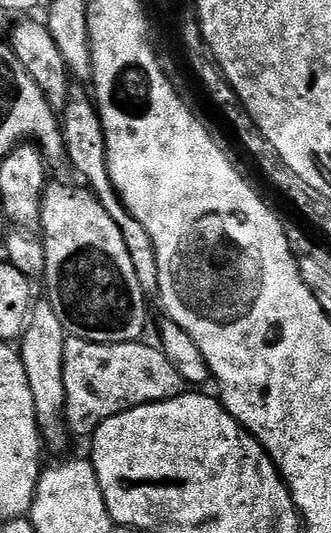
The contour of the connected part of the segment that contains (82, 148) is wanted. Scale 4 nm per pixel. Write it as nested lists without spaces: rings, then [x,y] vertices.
[[[78,82],[71,83],[67,104],[61,111],[60,121],[67,163],[70,162],[79,176],[84,178],[83,183],[90,189],[110,218],[116,222],[116,226],[120,228],[122,236],[124,236],[124,242],[126,242],[126,248],[132,258],[140,286],[146,295],[155,295],[158,288],[157,255],[154,254],[153,243],[146,233],[146,228],[129,214],[128,208],[120,201],[116,188],[110,182],[105,154],[104,127],[101,126],[100,114],[96,109],[95,101],[91,98],[85,85]]]

